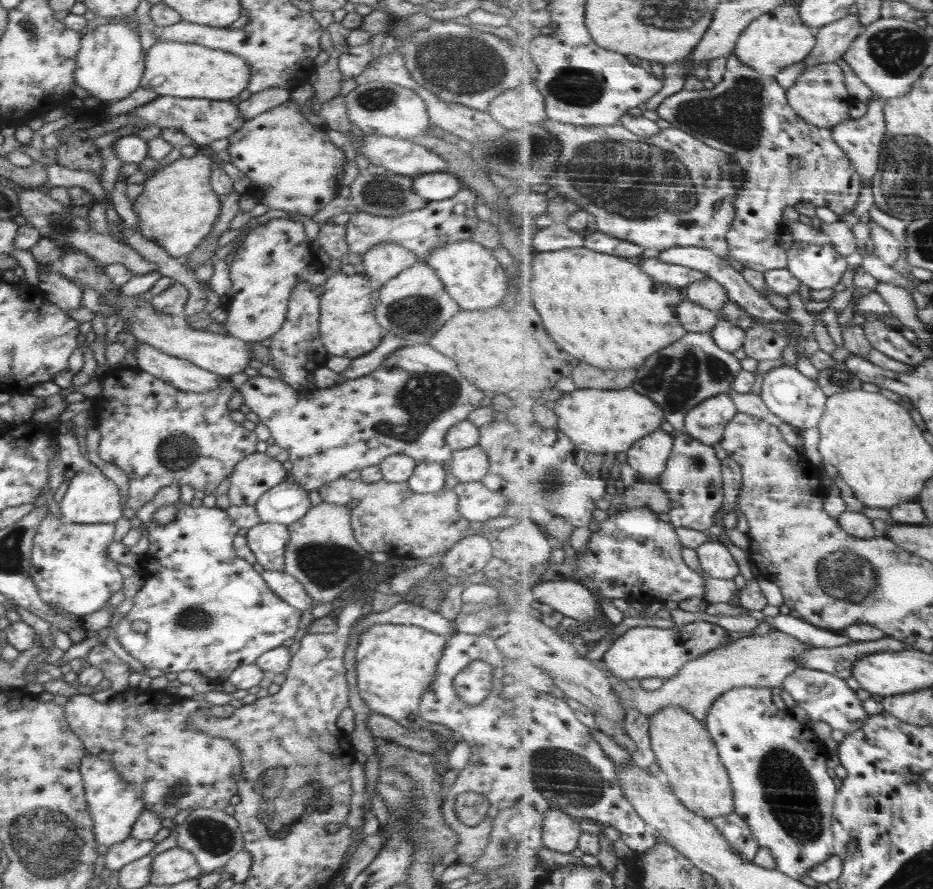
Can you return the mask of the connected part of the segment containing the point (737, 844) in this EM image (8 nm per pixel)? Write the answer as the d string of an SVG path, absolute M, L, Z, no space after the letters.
M733 813L720 818L712 818L711 821L734 844L734 850L740 856L744 856L750 862L756 858L761 846L758 844L758 840L754 838L750 824L742 816Z

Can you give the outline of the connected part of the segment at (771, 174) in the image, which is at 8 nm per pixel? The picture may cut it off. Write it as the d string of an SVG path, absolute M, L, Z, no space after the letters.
M732 53L729 56L728 72L725 76L724 82L717 84L713 89L704 88L700 91L682 89L666 98L656 111L660 118L671 122L674 127L685 129L686 132L698 137L698 140L705 141L705 143L712 146L712 148L722 149L724 152L729 152L735 157L735 160L738 160L737 164L743 167L742 175L744 176L745 181L743 182L744 185L742 190L738 190L737 194L737 220L733 223L733 228L730 230L728 238L731 256L743 263L745 267L766 273L768 270L787 268L789 266L789 251L780 245L782 232L786 230L784 223L784 210L786 210L788 206L795 207L800 203L812 203L816 207L826 207L838 215L838 221L843 221L844 216L848 216L848 214L855 215L857 212L862 192L864 191L865 180L864 177L862 177L862 173L858 172L857 165L854 164L852 159L850 159L849 153L845 151L845 148L842 147L841 144L837 143L833 127L822 128L810 123L809 120L806 120L805 117L803 117L801 113L796 112L796 109L790 104L789 89L784 88L784 86L778 82L777 77L765 75L760 71L756 71L754 67L744 63L736 53Z

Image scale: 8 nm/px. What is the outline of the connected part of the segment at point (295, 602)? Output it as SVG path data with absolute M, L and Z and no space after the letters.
M264 570L260 573L270 590L280 597L286 604L299 611L308 609L312 605L312 598L304 590L302 583L294 576L278 570Z

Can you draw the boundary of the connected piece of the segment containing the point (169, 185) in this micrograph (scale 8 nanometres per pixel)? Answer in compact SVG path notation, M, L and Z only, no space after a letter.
M206 155L180 157L171 164L158 168L158 171L144 181L143 190L134 204L134 211L140 218L140 234L160 244L172 257L189 256L209 236L221 214L222 199L212 188L210 158Z

